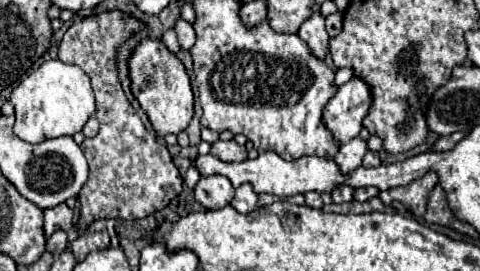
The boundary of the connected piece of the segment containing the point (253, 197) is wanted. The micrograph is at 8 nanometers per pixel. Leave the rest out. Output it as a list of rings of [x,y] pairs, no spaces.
[[[241,184],[237,190],[235,190],[235,198],[231,202],[231,206],[241,212],[241,214],[249,214],[257,208],[257,194],[253,192],[253,186],[251,184]]]

